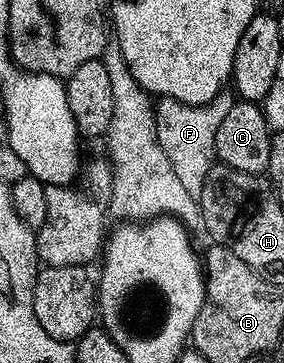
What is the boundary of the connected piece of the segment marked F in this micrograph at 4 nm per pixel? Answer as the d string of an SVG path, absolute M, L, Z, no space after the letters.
M222 91L210 105L188 105L178 101L161 99L156 102L157 138L159 147L163 147L163 155L167 155L179 183L183 183L186 191L200 198L203 182L207 179L207 171L215 164L215 131L219 131L219 123L223 123L223 115L233 106L234 98Z

